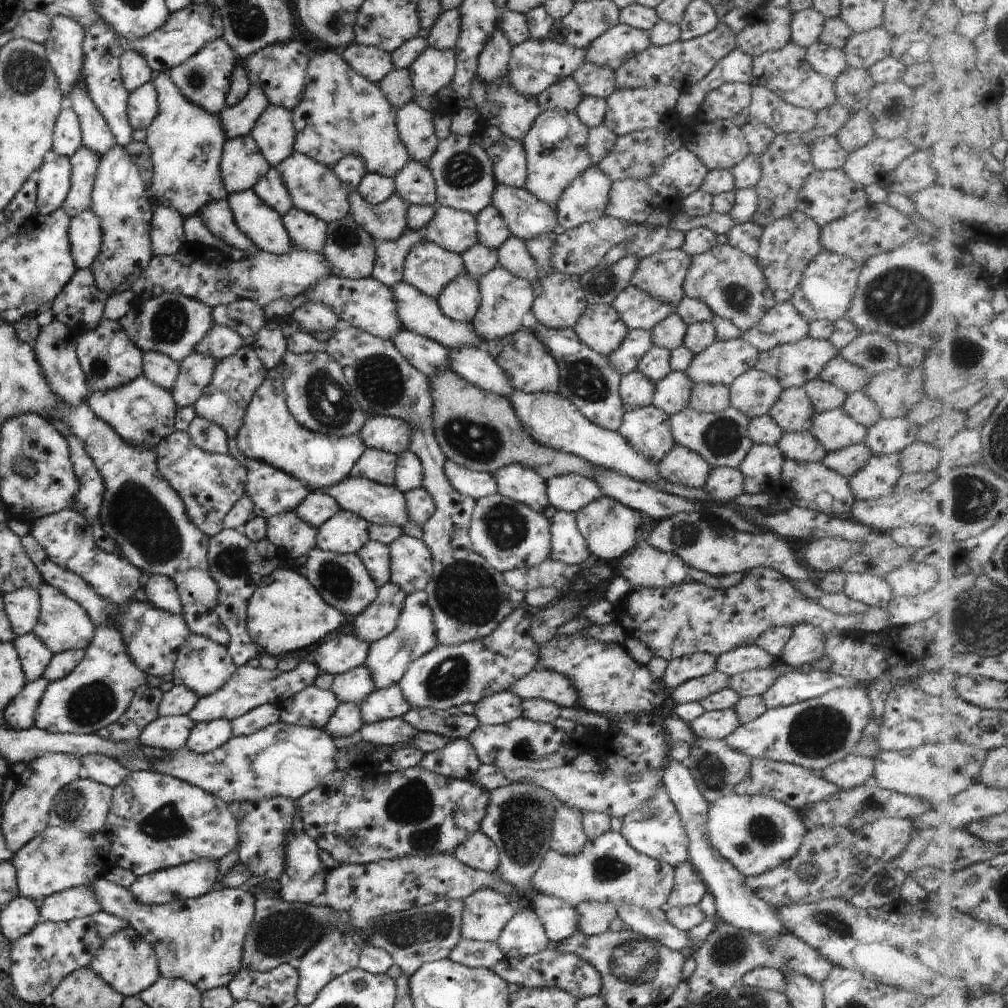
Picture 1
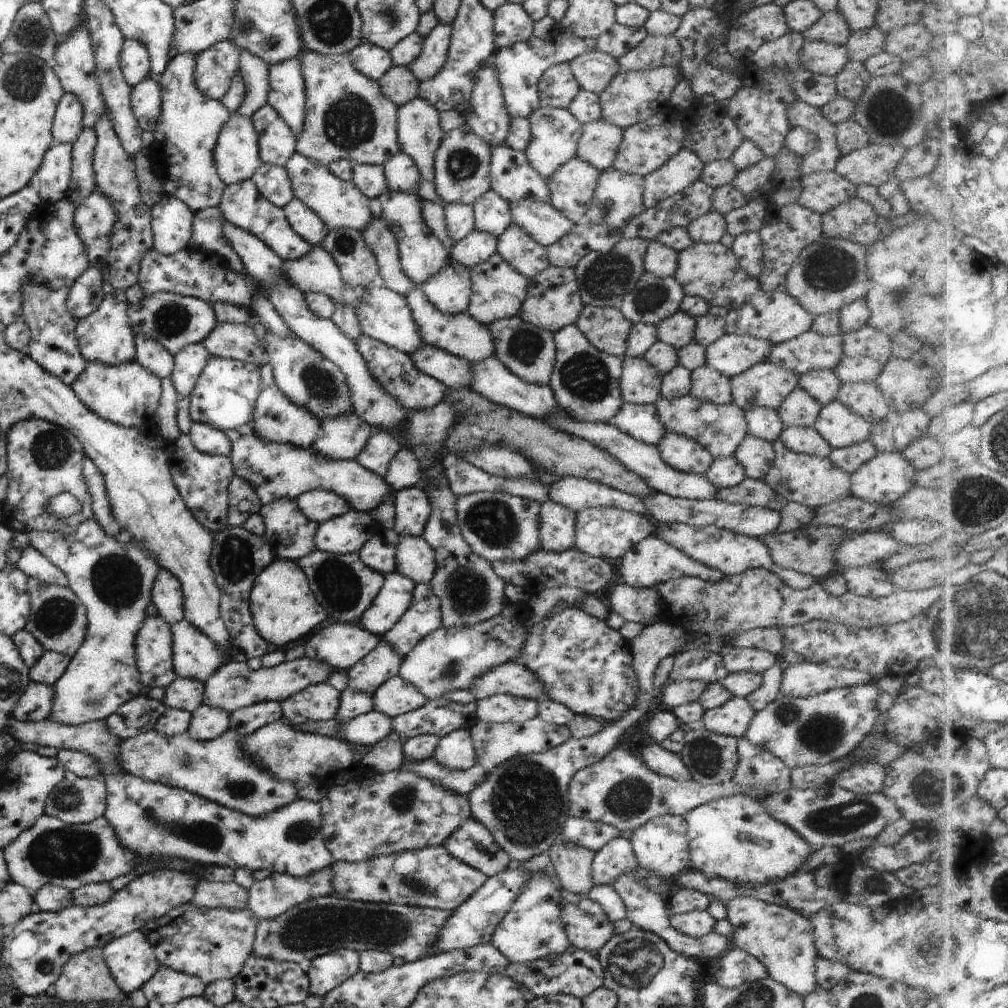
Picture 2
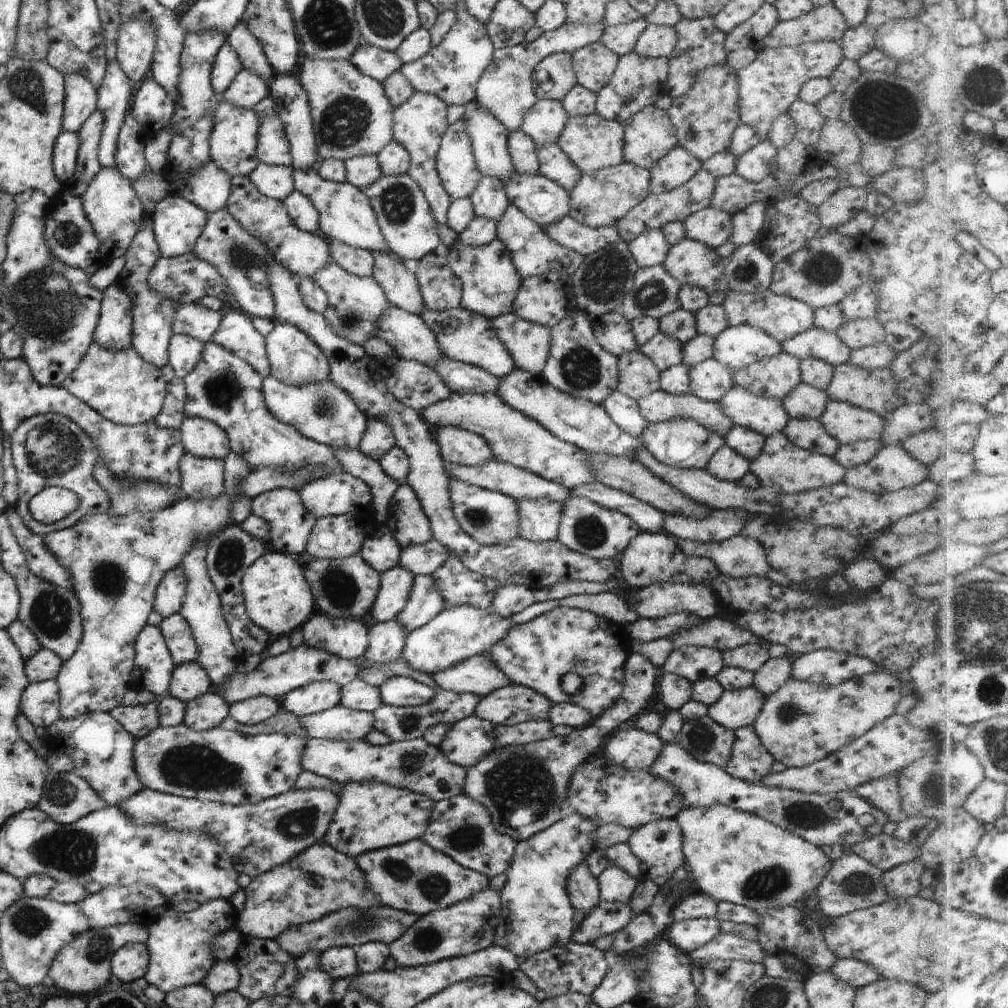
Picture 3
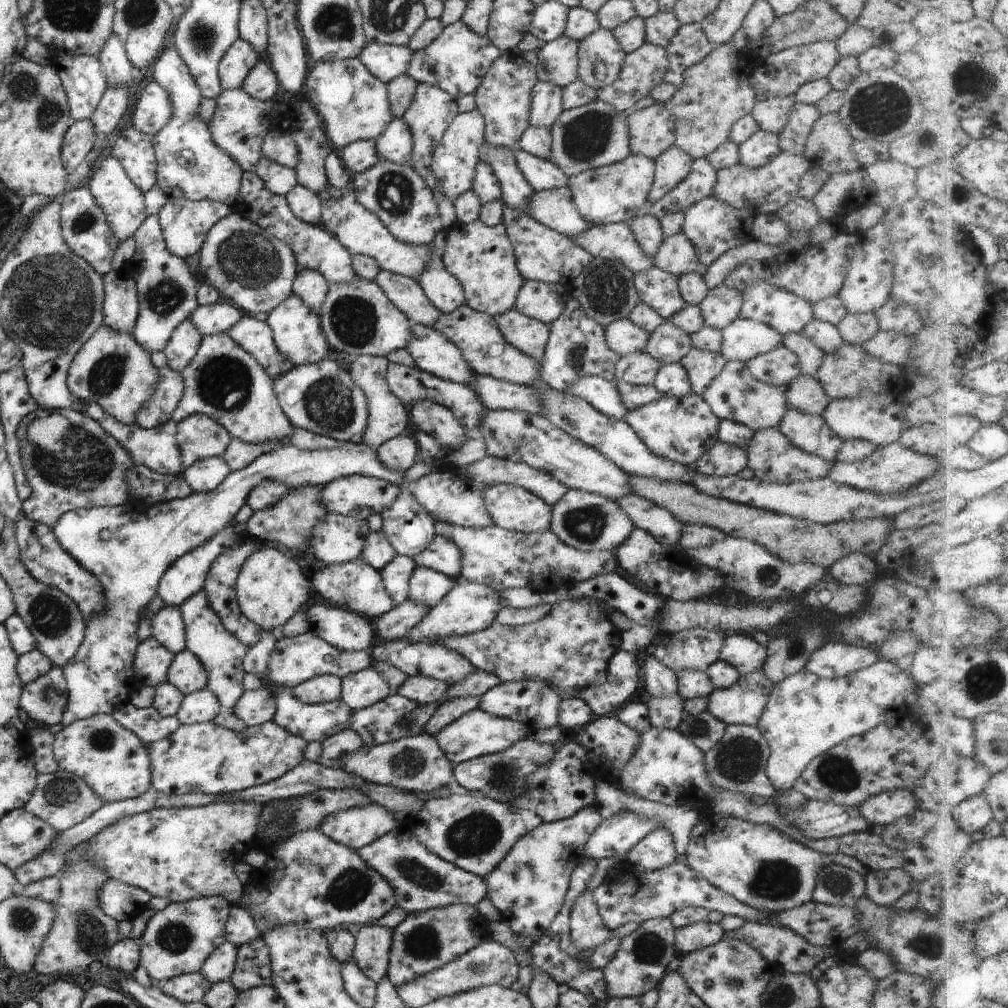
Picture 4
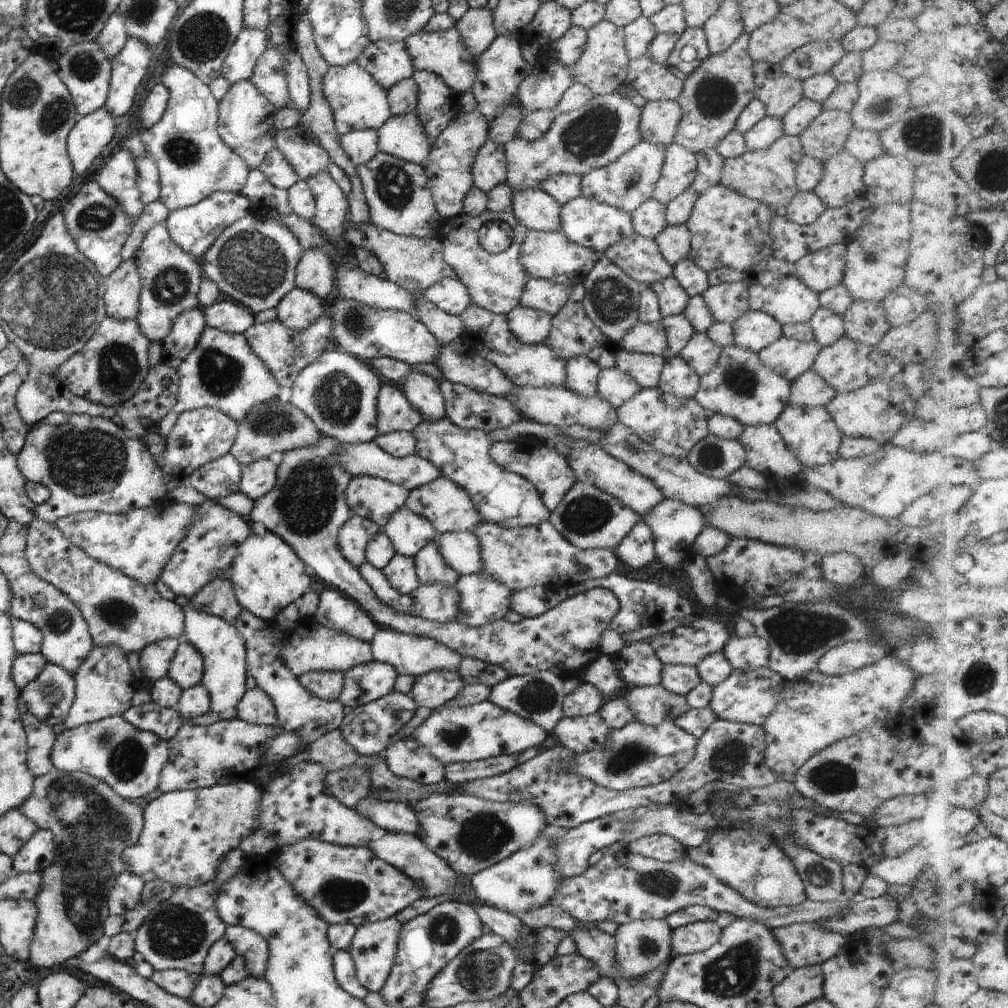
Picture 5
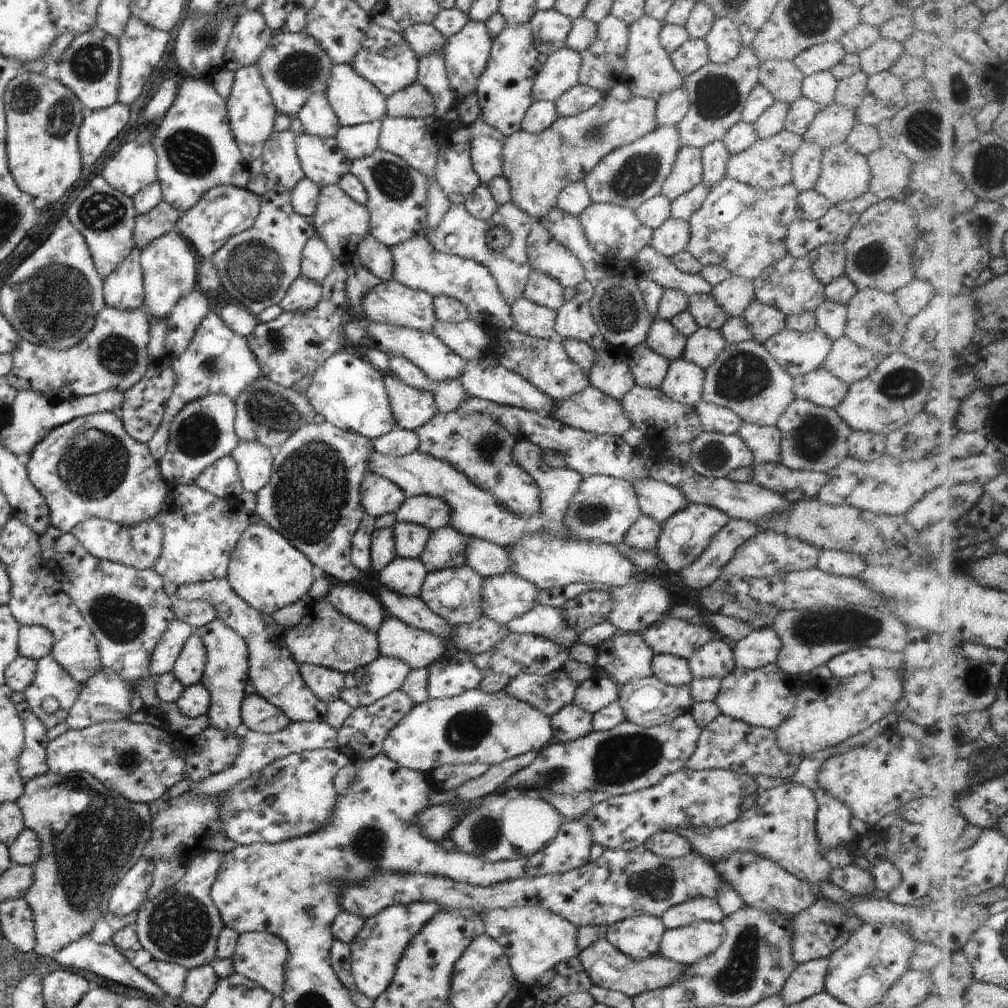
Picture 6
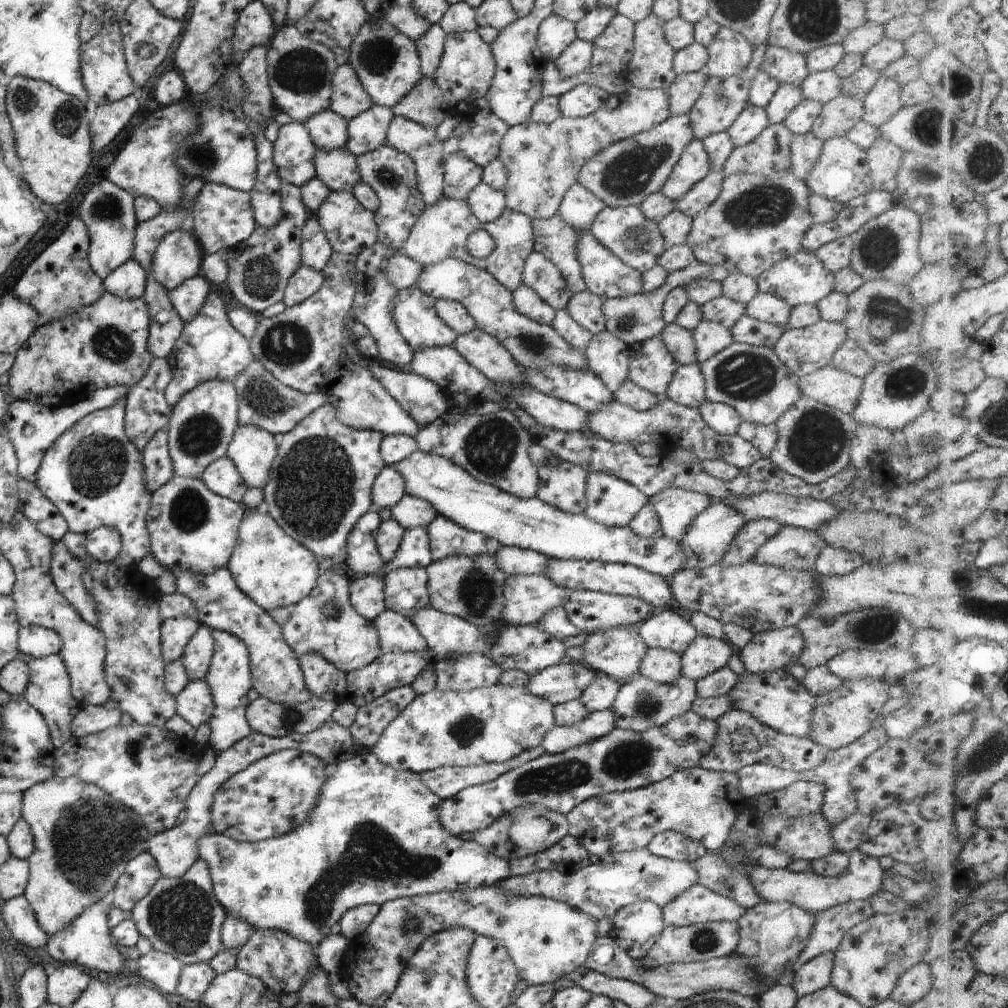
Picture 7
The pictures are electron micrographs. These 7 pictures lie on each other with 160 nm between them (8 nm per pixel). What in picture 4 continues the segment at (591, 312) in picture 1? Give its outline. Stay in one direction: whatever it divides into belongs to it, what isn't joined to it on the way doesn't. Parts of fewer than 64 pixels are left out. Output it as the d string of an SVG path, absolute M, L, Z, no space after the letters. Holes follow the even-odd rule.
M622 318L605 325L603 328L605 344L618 357L631 354L632 352L642 352L643 345L649 338L649 333L637 328L629 319Z

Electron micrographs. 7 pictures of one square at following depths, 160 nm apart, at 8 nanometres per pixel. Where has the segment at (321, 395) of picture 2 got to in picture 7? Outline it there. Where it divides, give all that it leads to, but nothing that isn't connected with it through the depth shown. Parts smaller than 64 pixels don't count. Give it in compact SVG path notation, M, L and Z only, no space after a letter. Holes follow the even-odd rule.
M300 265L300 267L287 279L282 302L286 307L307 300L312 294L315 294L321 283L322 272L310 269L309 267Z

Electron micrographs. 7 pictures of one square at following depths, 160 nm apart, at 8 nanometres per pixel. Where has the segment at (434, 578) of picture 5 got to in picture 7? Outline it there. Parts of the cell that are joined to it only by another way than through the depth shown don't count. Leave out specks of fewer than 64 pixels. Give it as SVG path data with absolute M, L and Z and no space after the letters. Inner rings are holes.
M439 514L426 526L426 531L432 562L457 555L491 555L500 547L496 540L464 529Z

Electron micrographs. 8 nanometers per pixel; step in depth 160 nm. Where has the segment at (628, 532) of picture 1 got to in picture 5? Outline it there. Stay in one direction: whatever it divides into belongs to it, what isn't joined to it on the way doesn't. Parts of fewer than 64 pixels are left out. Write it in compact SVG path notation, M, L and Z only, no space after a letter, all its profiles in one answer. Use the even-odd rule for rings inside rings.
M575 481L559 504L548 514L548 521L567 542L577 548L612 551L639 521L639 515L627 508L618 498L596 486Z

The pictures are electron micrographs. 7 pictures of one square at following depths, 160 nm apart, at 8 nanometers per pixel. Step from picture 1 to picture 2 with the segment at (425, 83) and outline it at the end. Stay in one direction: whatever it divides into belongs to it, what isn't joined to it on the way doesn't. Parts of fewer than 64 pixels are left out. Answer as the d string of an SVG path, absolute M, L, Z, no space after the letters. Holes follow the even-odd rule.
M435 25L423 38L419 56L406 67L419 81L429 80L441 70L448 53L450 25Z

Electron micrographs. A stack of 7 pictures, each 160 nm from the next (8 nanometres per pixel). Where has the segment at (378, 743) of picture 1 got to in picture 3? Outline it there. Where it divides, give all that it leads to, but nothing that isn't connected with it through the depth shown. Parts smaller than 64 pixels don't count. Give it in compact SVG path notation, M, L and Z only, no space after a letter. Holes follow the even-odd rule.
M343 705L297 718L306 736L313 738L349 742L362 739L373 730L369 711L355 711Z

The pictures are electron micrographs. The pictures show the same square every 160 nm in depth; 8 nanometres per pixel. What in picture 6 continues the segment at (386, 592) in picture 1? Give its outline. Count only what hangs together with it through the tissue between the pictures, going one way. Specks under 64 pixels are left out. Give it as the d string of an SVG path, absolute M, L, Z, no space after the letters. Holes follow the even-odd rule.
M395 557L385 568L378 572L378 581L387 590L402 597L417 597L427 574L417 558Z

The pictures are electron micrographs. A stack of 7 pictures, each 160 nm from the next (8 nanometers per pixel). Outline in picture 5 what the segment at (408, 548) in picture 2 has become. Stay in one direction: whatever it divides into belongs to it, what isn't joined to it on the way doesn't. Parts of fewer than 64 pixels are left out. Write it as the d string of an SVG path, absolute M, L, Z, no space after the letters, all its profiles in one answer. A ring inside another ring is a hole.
M469 531L438 534L432 542L443 562L458 576L472 575L482 570L478 540Z

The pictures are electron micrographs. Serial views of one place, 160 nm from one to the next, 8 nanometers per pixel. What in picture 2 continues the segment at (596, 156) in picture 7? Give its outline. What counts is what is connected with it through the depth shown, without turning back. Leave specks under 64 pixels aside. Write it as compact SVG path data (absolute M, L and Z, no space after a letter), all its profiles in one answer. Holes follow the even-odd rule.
M609 167L599 173L593 189L592 202L588 204L588 209L575 224L593 223L619 232L628 219L637 216L644 210L642 192L643 177L628 175Z

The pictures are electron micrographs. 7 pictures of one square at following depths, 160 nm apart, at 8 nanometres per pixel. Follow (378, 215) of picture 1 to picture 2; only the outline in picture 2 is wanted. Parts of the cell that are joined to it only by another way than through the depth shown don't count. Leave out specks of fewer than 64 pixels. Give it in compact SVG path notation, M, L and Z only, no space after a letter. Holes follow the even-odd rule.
M371 217L368 227L363 228L362 237L376 258L378 273L385 288L405 296L414 284L403 274L398 261L398 248L394 232L390 231L387 221Z

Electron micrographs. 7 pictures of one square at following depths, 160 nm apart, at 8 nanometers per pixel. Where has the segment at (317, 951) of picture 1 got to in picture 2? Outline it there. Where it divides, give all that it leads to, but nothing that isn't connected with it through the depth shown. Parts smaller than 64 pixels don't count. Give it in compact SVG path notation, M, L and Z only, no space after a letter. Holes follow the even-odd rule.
M338 949L316 956L304 973L308 978L308 995L323 996L335 985L358 971L358 954L349 949Z

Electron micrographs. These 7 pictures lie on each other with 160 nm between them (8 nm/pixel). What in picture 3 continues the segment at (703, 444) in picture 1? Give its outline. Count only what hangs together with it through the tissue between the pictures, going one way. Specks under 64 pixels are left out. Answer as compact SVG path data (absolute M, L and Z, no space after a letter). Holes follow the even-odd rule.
M655 390L647 396L635 400L639 414L646 422L663 422L671 418L689 418L697 420L703 428L725 436L732 423L719 412L718 404L700 400L693 394L671 396L661 390Z

